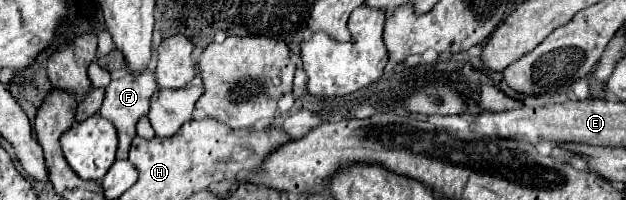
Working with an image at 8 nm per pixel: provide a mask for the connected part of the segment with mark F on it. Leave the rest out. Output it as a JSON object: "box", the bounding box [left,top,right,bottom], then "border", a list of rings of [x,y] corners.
{"box":[101,71,157,159],"border":[[[119,71],[113,73],[113,81],[107,87],[105,93],[105,101],[101,107],[101,115],[105,119],[109,119],[119,135],[119,149],[117,149],[117,159],[127,159],[127,151],[131,145],[131,139],[135,137],[135,123],[141,115],[145,115],[149,111],[149,99],[157,89],[157,81],[155,75],[151,71],[145,71],[143,75],[129,75],[127,71]]]}

